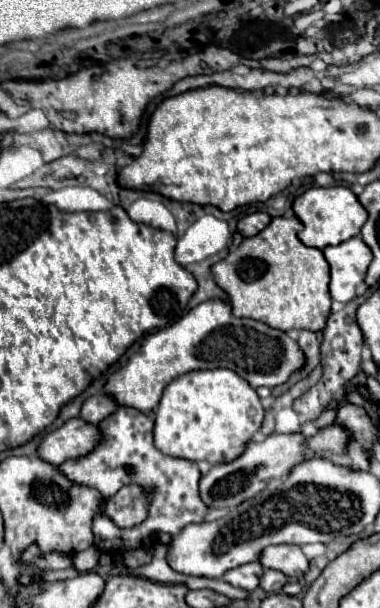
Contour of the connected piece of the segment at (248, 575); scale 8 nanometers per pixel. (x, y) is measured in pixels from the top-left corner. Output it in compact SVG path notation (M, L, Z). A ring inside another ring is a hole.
M249 562L243 566L237 566L229 572L223 574L223 580L229 582L231 586L243 588L243 590L255 590L259 586L259 578L263 574L263 566L259 562Z

